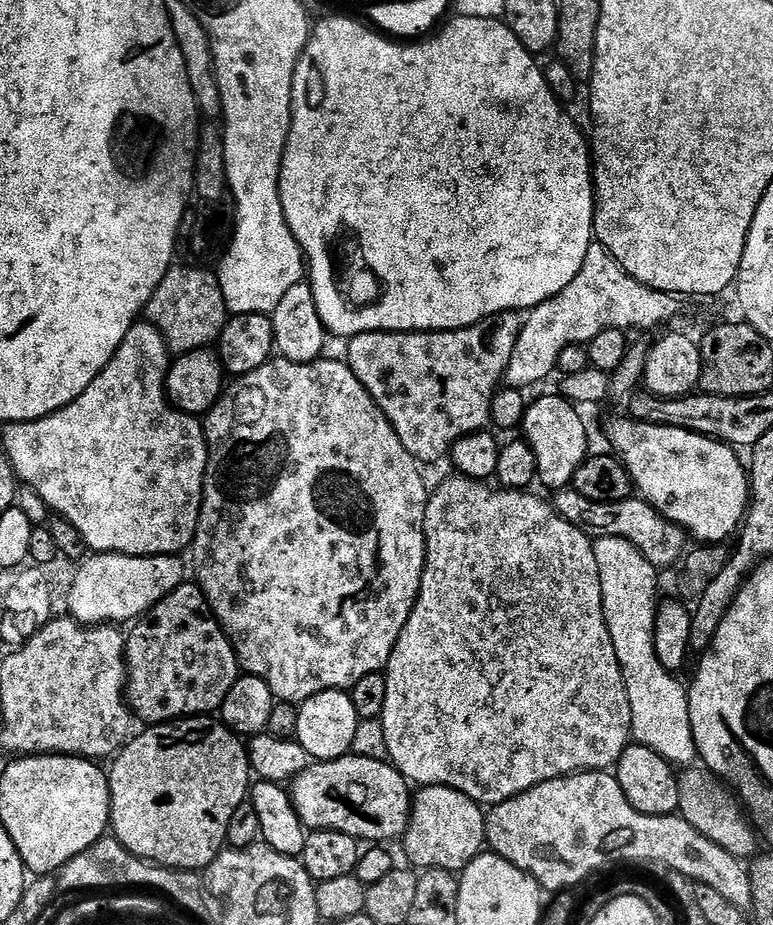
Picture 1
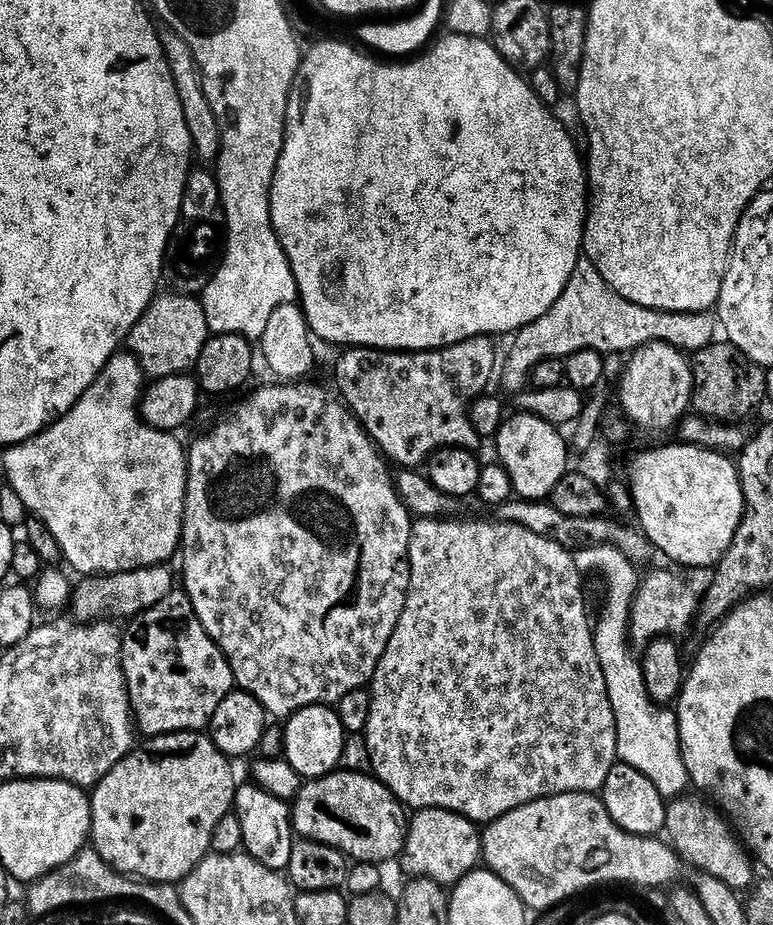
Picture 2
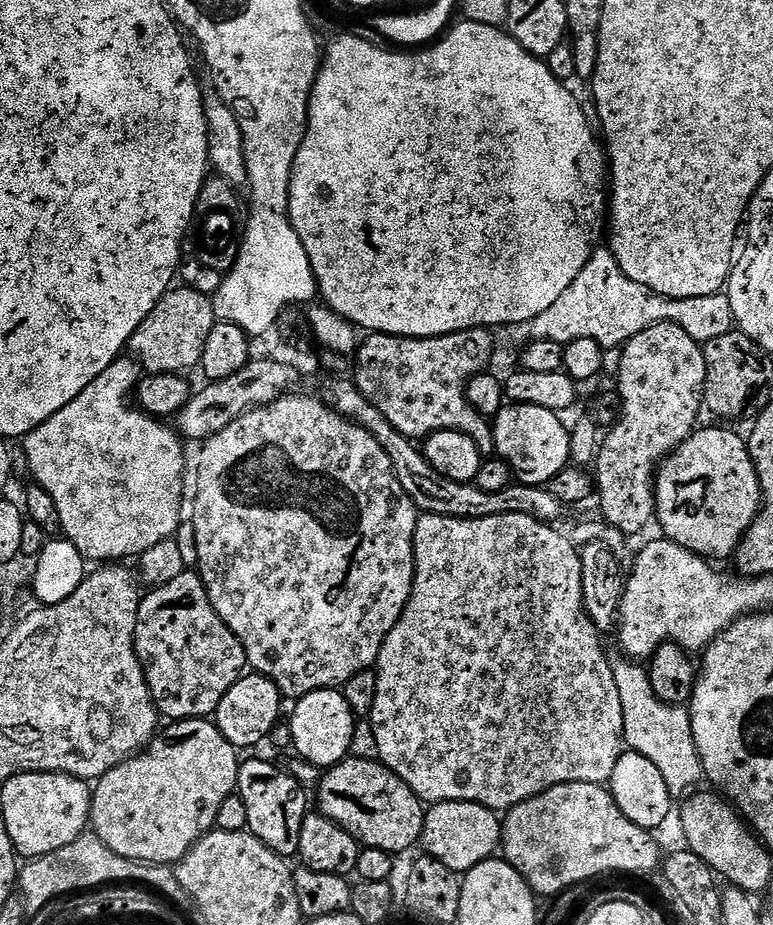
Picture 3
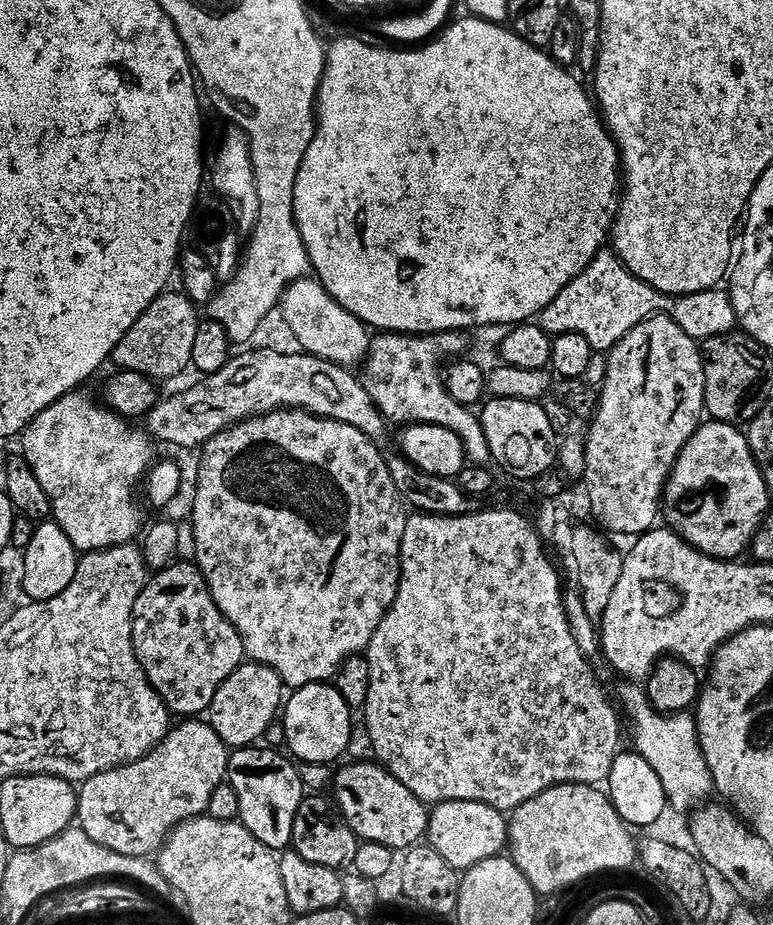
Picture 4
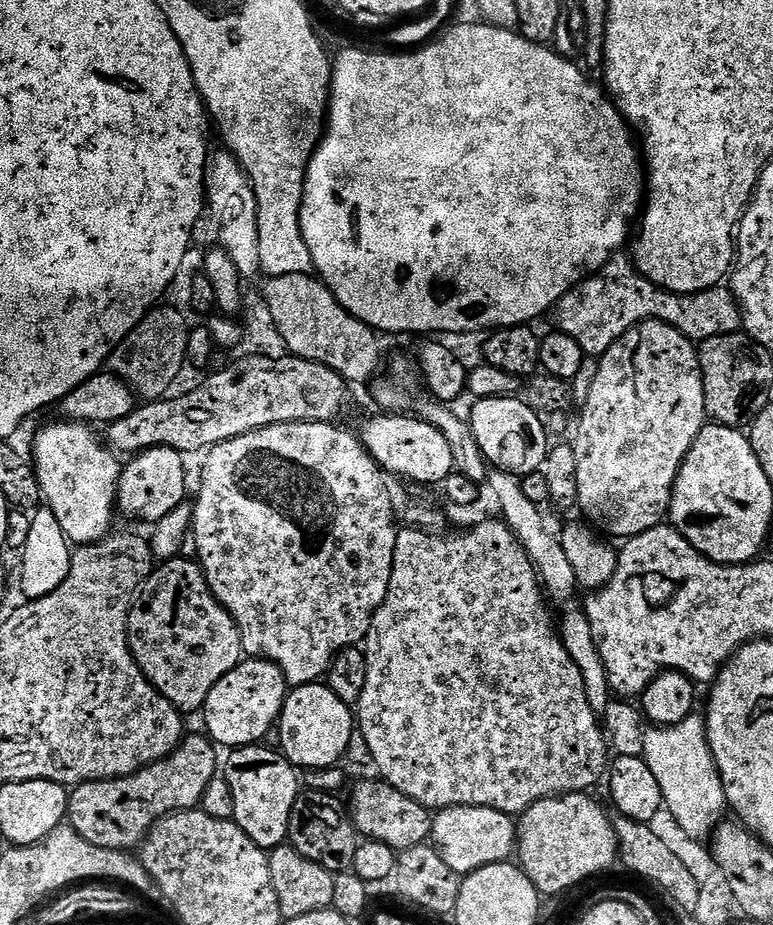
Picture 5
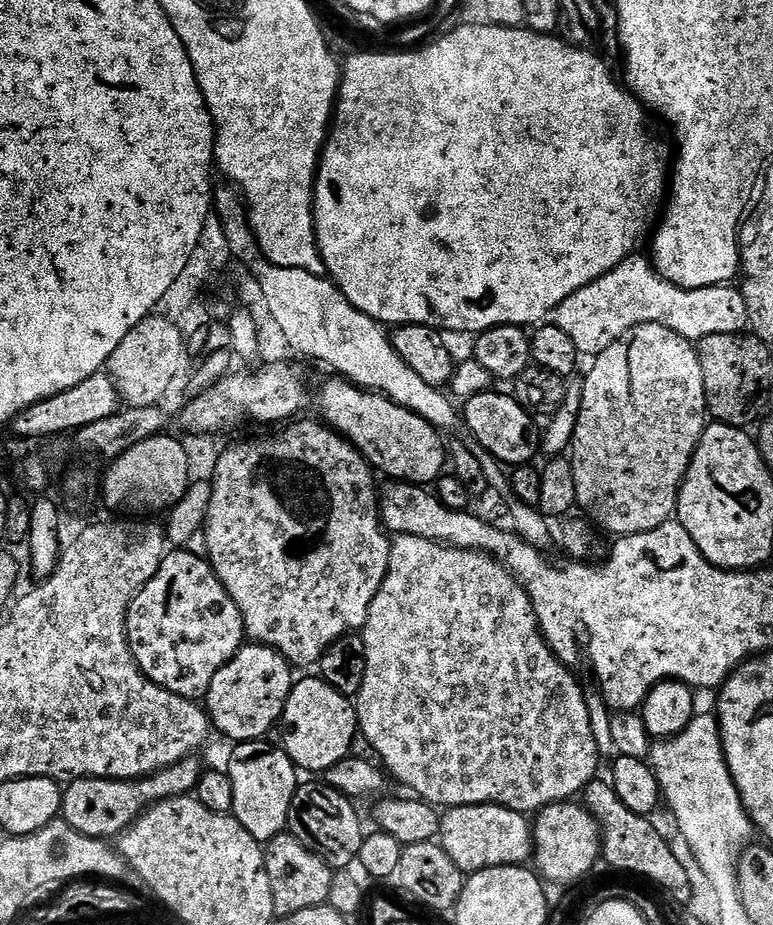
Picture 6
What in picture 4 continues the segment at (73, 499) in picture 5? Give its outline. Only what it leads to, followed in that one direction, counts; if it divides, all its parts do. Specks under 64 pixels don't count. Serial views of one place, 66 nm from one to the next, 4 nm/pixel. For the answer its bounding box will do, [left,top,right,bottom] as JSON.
[22,390,154,554]

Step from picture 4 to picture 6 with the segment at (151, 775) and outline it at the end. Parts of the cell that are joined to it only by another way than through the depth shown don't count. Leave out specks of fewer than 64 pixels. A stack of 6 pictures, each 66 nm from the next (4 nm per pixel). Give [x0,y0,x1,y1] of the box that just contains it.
[62,758,202,842]

